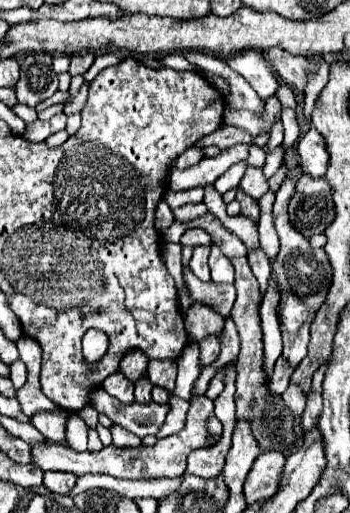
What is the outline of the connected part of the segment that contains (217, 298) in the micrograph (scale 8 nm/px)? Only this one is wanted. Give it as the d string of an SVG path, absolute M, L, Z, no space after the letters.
M183 267L183 279L187 281L187 289L193 297L193 301L203 301L211 307L215 307L219 313L229 317L235 303L235 287L233 285L217 285L217 283L203 283L201 279L195 279L195 275L189 271L189 267Z

